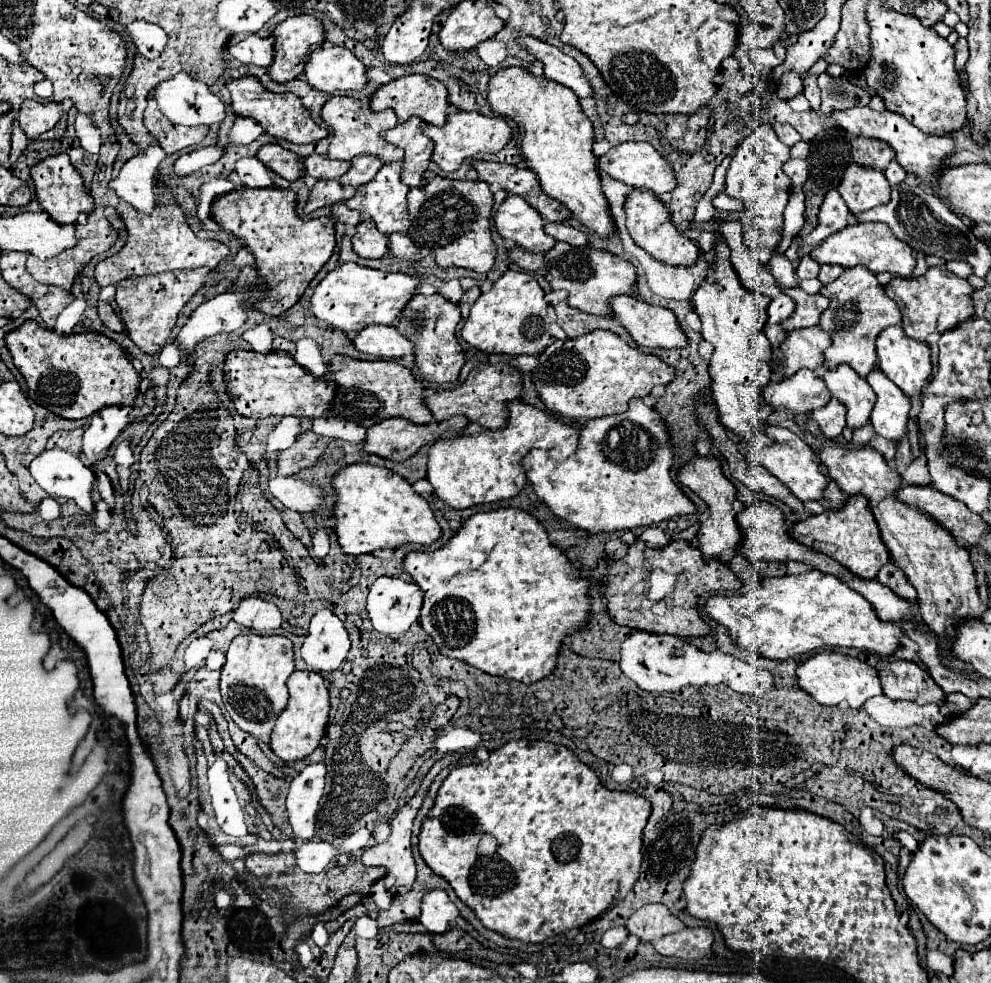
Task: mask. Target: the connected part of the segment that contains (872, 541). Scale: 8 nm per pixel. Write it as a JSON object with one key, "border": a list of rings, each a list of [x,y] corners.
{"border":[[[857,494],[857,496],[847,498],[847,502],[841,510],[825,510],[825,512],[827,514],[809,516],[809,518],[793,524],[791,536],[797,542],[835,558],[839,564],[845,564],[859,578],[875,578],[879,568],[883,564],[887,564],[891,556],[889,556],[887,546],[881,540],[877,520],[875,520],[873,512],[869,510],[867,498]]]}

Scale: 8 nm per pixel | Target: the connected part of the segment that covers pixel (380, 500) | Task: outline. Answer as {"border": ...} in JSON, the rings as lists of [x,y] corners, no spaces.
{"border":[[[353,464],[341,470],[333,480],[339,502],[335,506],[335,532],[345,554],[371,554],[383,548],[401,548],[405,544],[433,544],[441,538],[441,528],[433,516],[431,504],[421,498],[413,486],[385,466]]]}

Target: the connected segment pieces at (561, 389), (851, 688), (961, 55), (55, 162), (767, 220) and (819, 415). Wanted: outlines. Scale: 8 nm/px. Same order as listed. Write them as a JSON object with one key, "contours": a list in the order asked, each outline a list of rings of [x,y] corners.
{"contours":[[[[603,330],[573,340],[555,340],[539,354],[539,366],[533,372],[533,384],[549,412],[583,420],[621,414],[629,408],[629,400],[643,398],[653,386],[669,384],[673,378],[673,366],[627,346],[623,338]]],[[[819,652],[799,664],[797,668],[799,688],[809,692],[819,704],[823,706],[849,706],[849,708],[861,708],[867,698],[883,694],[879,674],[873,666],[867,662],[841,654],[841,652]]],[[[959,38],[959,40],[957,40],[957,44],[955,44],[955,70],[957,70],[959,74],[963,74],[967,58],[969,58],[967,40],[965,40],[965,38]]],[[[61,154],[41,160],[37,166],[31,168],[31,178],[35,182],[35,194],[41,210],[45,210],[57,224],[75,224],[81,212],[89,214],[93,210],[93,198],[85,190],[81,174],[71,166],[69,156]]],[[[761,124],[751,136],[747,136],[737,148],[731,158],[729,170],[727,170],[727,182],[725,182],[725,194],[731,198],[741,200],[747,210],[745,212],[733,212],[733,214],[723,214],[721,220],[731,220],[737,218],[739,222],[747,224],[743,226],[743,240],[745,244],[757,254],[757,258],[767,264],[773,248],[779,244],[779,230],[783,226],[783,210],[789,200],[789,190],[791,182],[781,170],[781,166],[789,160],[789,146],[783,144],[771,124]]],[[[831,398],[829,404],[823,406],[823,408],[819,408],[819,410],[815,410],[811,414],[811,418],[819,424],[819,428],[821,428],[821,432],[825,436],[839,438],[841,430],[845,428],[845,410],[847,408],[839,400]]]]}

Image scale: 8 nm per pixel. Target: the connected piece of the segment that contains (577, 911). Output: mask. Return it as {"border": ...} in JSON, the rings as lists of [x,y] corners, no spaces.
{"border":[[[511,740],[507,744],[503,744],[501,748],[493,750],[489,754],[487,762],[479,762],[479,764],[467,764],[467,766],[459,766],[455,770],[451,770],[451,774],[443,780],[435,804],[433,808],[427,812],[427,818],[423,820],[421,826],[421,834],[419,834],[419,852],[423,856],[423,860],[427,862],[427,866],[441,878],[445,878],[451,888],[455,890],[455,894],[459,896],[459,900],[463,904],[467,904],[475,916],[483,922],[485,928],[499,932],[503,936],[521,940],[521,942],[545,942],[551,936],[563,934],[571,928],[583,926],[589,920],[601,916],[603,912],[607,912],[611,906],[615,906],[617,902],[621,902],[627,892],[635,886],[637,878],[639,878],[639,868],[641,868],[641,836],[643,836],[643,828],[645,822],[651,814],[651,804],[649,800],[645,800],[643,796],[635,794],[635,792],[611,792],[605,786],[601,786],[599,778],[595,776],[595,772],[585,766],[583,762],[577,760],[577,756],[565,748],[565,746],[557,746],[551,742],[543,742],[543,740]]]}

